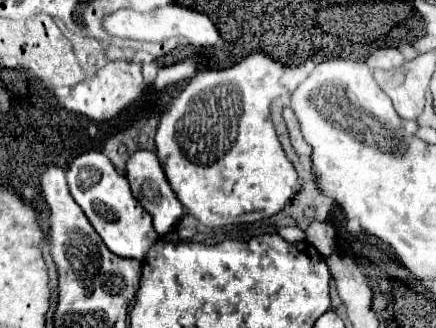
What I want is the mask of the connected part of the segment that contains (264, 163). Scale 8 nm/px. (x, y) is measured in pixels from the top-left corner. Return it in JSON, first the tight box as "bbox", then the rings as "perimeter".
{"bbox":[156,52,298,228],"perimeter":[[[254,52],[232,68],[198,72],[178,98],[162,114],[156,132],[156,152],[166,178],[182,206],[204,226],[218,228],[228,224],[252,224],[266,220],[286,208],[296,194],[298,172],[282,150],[270,122],[270,104],[284,94],[284,66]]]}

